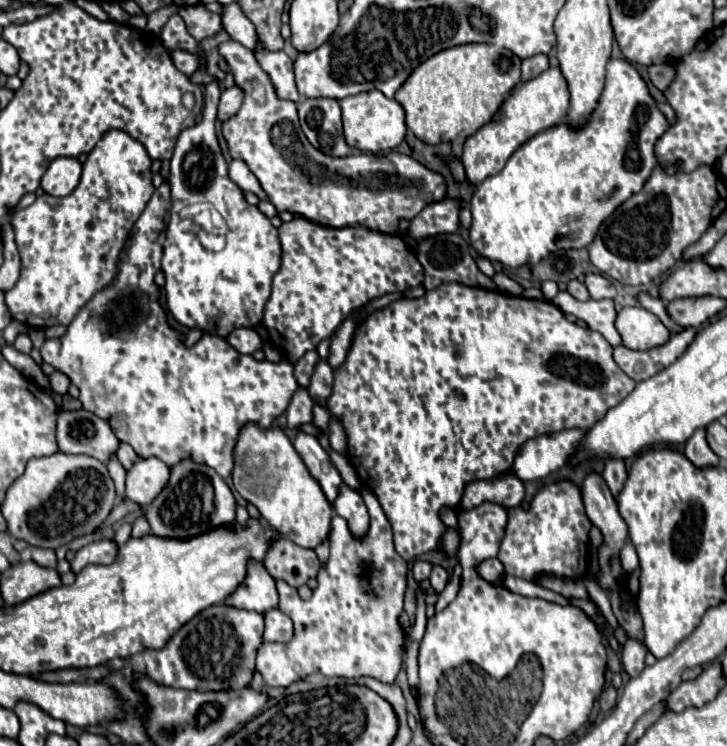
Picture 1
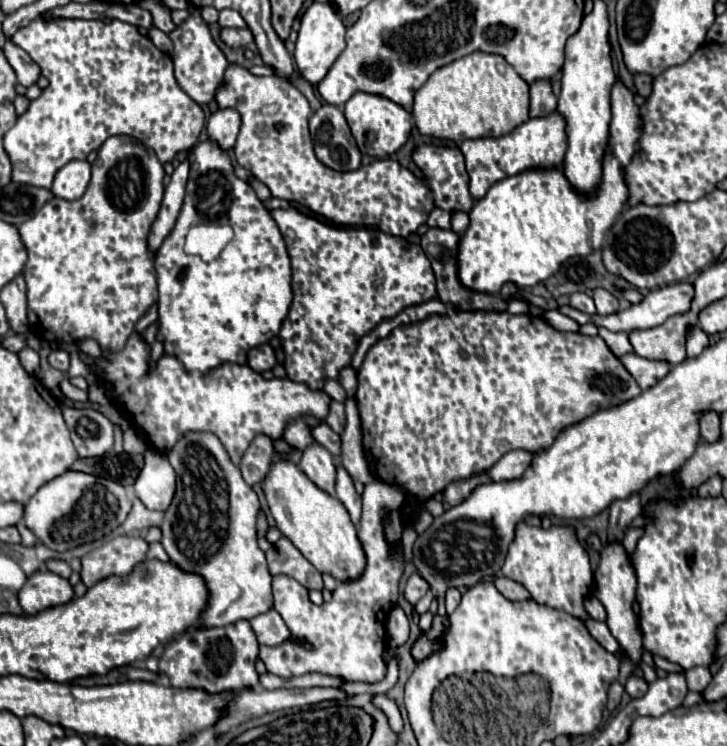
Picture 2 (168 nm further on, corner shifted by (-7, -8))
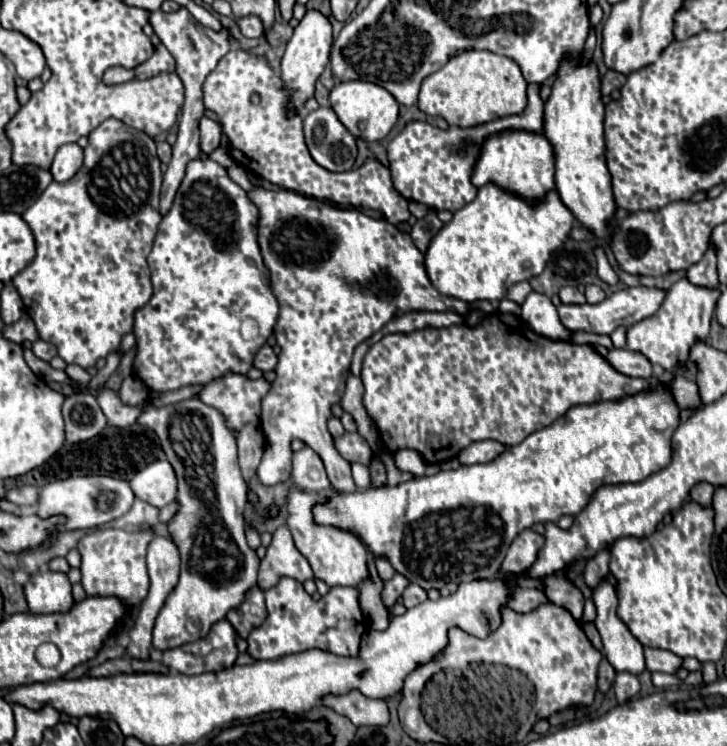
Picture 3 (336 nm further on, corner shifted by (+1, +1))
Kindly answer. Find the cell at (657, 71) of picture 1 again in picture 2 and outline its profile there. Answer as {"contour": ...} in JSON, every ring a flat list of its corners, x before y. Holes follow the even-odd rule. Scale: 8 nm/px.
{"contour":[[637,74,635,76,635,86,637,86,637,92,647,98,653,90,653,78,647,76,647,74]]}

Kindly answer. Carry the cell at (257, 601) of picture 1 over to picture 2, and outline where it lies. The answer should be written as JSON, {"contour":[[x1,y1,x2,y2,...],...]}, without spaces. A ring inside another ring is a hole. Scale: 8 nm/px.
{"contour":[[187,434,167,458,177,472,177,492,159,526,163,532,161,544,179,568,203,574,211,594,203,624,227,626,269,612,273,608,273,576,263,550,257,546,257,494,245,484,215,434]]}

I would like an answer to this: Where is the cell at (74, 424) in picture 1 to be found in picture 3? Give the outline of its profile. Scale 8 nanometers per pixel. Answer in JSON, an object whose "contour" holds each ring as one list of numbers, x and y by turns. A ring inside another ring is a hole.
{"contour":[[73,393,67,397,63,403,63,419,69,443,87,441,99,435,107,425,97,397,91,393]]}

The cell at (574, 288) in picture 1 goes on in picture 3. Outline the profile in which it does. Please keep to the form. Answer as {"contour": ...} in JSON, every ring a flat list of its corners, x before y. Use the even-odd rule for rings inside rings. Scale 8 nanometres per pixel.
{"contour":[[563,287,559,291,559,297,563,303,585,303,585,295,579,293,575,287]]}

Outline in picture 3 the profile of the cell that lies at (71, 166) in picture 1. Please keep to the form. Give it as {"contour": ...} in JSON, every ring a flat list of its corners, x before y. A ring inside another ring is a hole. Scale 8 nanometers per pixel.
{"contour":[[67,143,63,147,59,147,53,165,51,165,51,173,53,179,63,183,69,181,83,165,83,149,77,143]]}

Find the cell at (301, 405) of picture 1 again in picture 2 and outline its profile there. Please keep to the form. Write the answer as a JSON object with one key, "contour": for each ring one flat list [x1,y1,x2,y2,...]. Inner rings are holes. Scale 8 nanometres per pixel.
{"contour":[[319,420,313,428,311,428,311,436,313,436,313,440,317,442,317,444,321,444,321,446,325,446,333,456,339,456,341,454,341,450,339,450,339,436,323,422,323,420]]}

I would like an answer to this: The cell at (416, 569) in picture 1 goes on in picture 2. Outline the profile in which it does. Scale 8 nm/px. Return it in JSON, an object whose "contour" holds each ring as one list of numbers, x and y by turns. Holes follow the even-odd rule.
{"contour":[[411,574,409,580,407,580,407,586,405,586,405,598,411,602,411,604,417,604,417,600,429,590,429,584,419,576,419,574]]}

